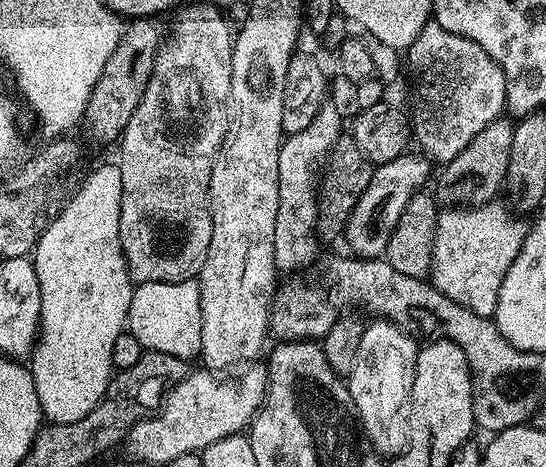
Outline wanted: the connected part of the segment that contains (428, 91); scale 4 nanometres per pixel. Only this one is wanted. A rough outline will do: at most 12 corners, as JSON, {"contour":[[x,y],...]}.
{"contour":[[430,22],[407,48],[411,135],[451,162],[505,111],[487,49]]}

